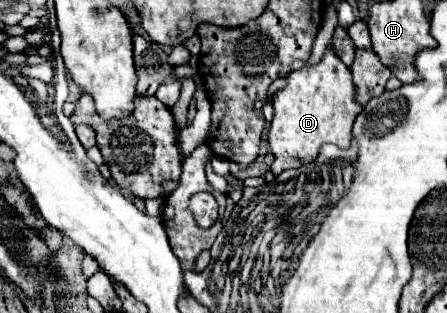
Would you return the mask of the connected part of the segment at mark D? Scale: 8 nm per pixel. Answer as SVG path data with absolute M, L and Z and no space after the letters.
M327 48L323 60L317 66L307 66L287 76L287 86L273 96L273 120L269 126L269 150L273 154L271 172L279 176L283 170L299 168L315 160L323 144L335 144L349 148L351 128L361 114L361 106L355 102L355 86L351 82L349 68Z

